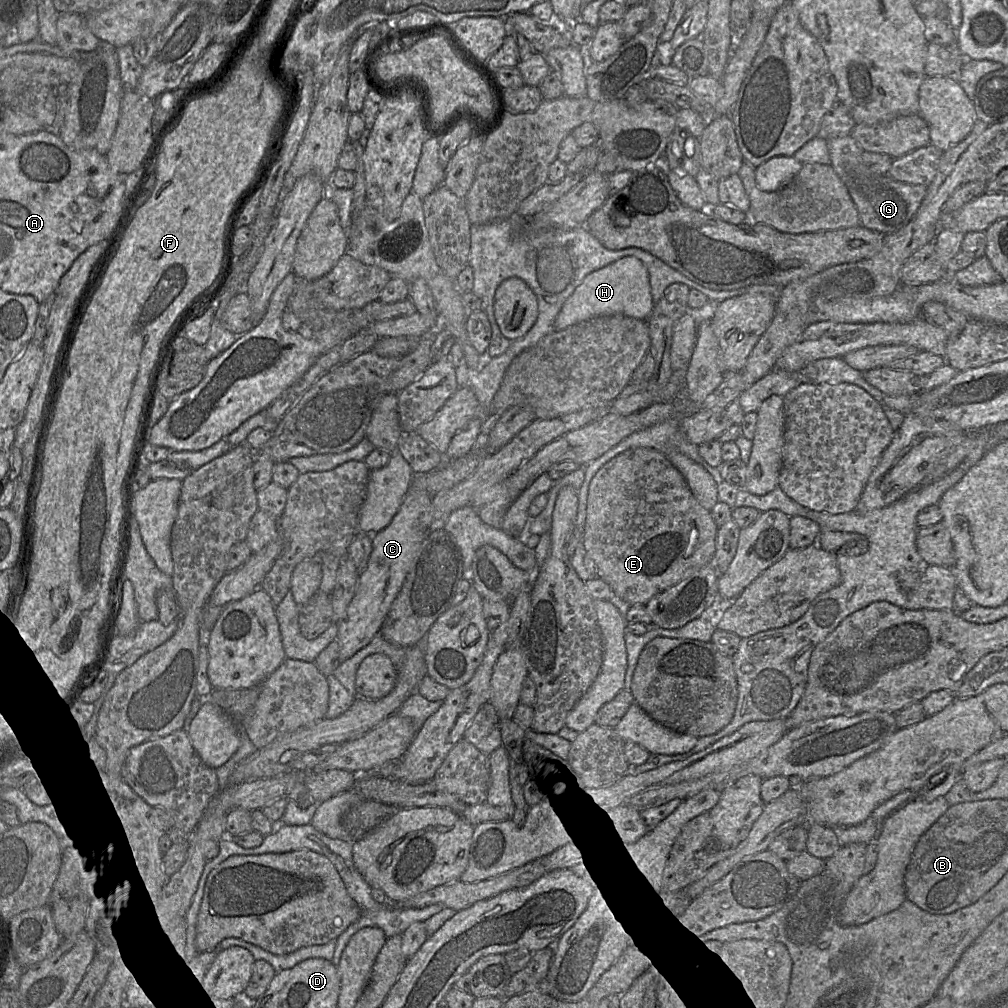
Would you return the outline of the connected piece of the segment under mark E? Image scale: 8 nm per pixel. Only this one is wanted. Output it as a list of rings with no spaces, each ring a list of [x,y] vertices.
[[[640,447],[629,449],[618,454],[604,464],[591,479],[588,487],[586,519],[581,540],[586,554],[595,564],[596,577],[601,578],[610,586],[615,597],[624,600],[632,606],[634,604],[646,604],[662,590],[677,584],[700,567],[712,563],[715,553],[717,528],[710,510],[699,504],[688,487],[685,478],[669,459],[655,449]]]

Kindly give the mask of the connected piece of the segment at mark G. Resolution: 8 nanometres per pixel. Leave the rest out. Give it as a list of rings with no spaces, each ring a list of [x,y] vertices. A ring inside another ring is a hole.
[[[850,134],[828,138],[827,145],[829,164],[846,186],[855,203],[860,225],[885,236],[905,227],[918,210],[927,186],[896,181],[888,175],[872,172],[863,161],[863,150]]]

